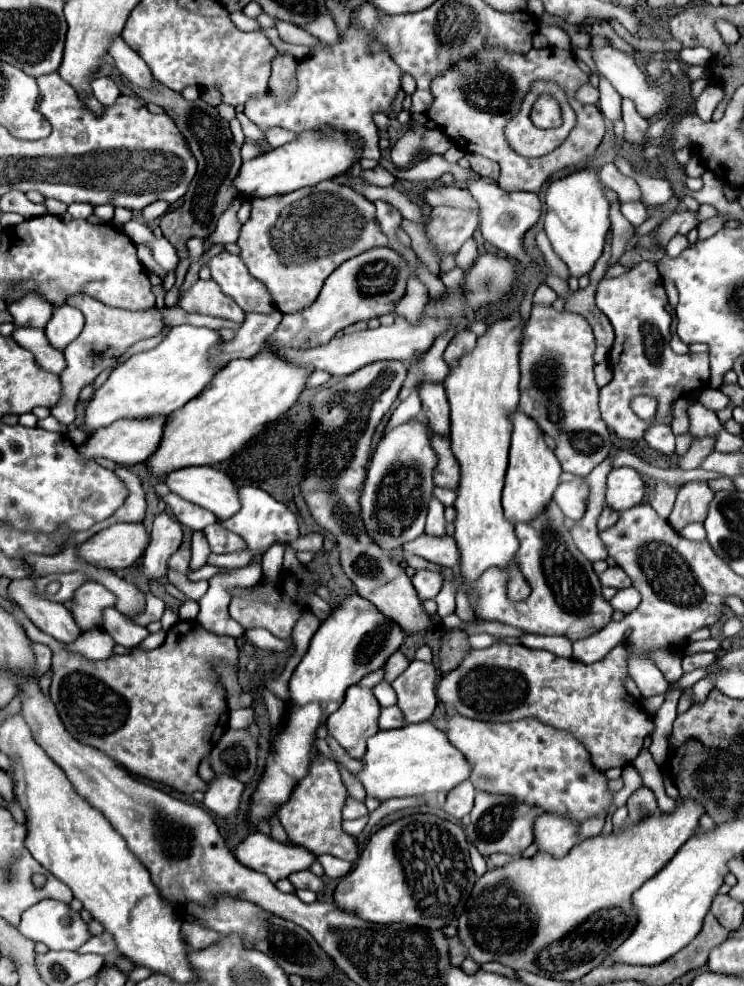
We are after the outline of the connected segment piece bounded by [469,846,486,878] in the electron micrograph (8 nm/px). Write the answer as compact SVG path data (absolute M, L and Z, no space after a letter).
M472 846L472 848L469 848L469 854L470 854L470 864L474 866L474 872L476 872L476 876L480 878L484 872L486 872L486 860L476 852L476 848Z

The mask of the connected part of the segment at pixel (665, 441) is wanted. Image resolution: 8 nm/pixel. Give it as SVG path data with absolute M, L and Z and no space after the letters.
M654 424L648 428L644 440L648 442L648 446L658 452L658 454L664 454L664 456L670 456L674 454L676 450L676 442L674 442L674 434L670 430L670 426L666 424Z

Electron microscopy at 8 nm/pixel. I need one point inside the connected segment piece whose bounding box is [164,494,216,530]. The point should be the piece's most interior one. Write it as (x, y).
(188, 514)

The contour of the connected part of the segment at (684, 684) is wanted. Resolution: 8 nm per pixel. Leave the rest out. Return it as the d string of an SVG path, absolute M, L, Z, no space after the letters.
M702 668L702 670L694 670L694 672L690 672L690 674L684 674L676 684L678 684L678 688L682 688L682 690L686 690L686 688L690 688L692 684L696 684L700 678L704 678L706 676L706 672L708 672L708 668Z

